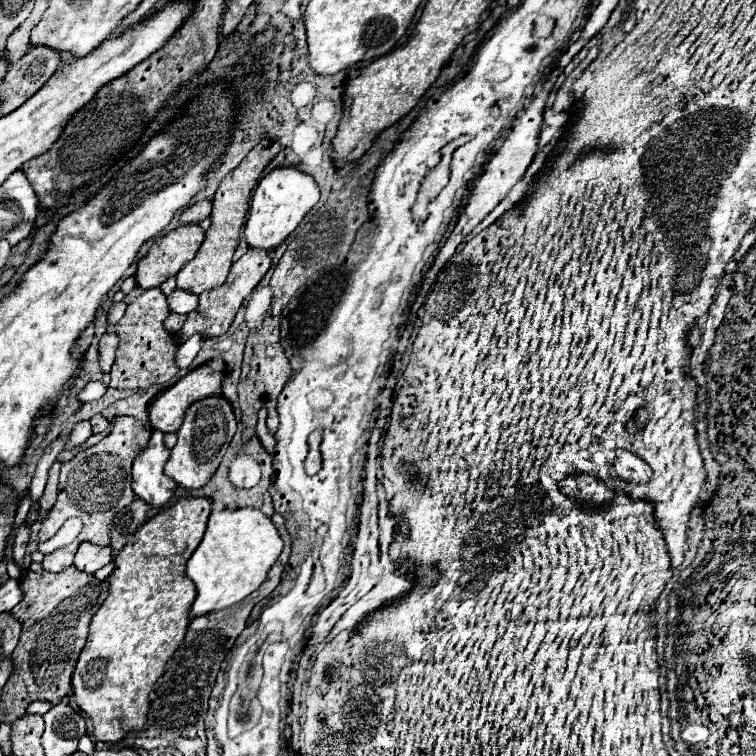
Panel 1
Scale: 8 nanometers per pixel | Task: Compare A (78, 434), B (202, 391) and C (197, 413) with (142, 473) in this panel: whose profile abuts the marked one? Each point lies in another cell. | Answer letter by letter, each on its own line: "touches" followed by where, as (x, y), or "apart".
A: apart
B: touches (159, 429)
C: touches (166, 473)

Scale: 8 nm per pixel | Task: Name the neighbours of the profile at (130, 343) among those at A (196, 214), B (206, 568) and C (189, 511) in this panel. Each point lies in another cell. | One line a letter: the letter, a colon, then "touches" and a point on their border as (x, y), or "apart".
A: apart
B: apart
C: apart

